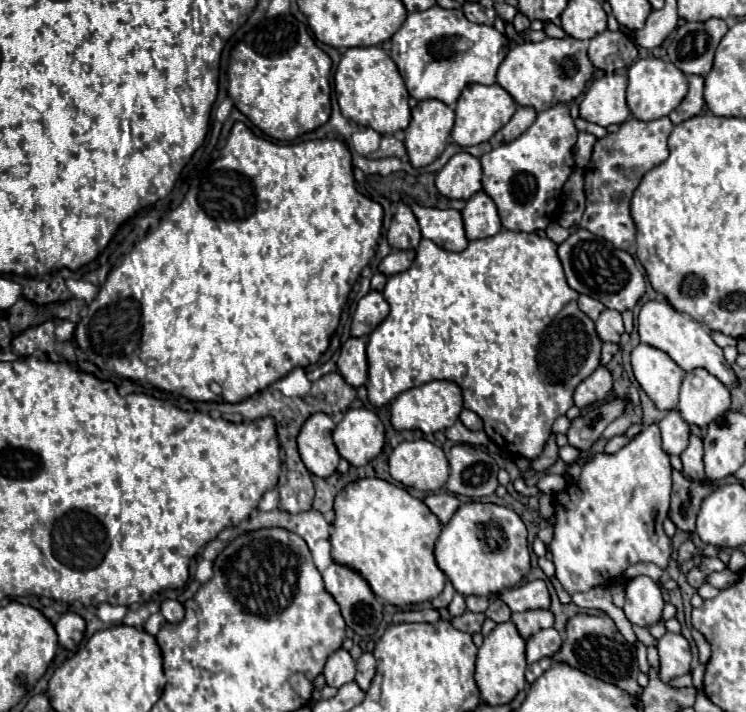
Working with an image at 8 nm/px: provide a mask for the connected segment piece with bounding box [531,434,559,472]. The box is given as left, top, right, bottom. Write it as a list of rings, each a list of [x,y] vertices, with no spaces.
[[[551,434],[551,438],[547,440],[547,444],[545,444],[545,448],[543,448],[543,452],[541,452],[541,456],[537,458],[537,460],[531,460],[531,468],[533,470],[537,470],[537,472],[543,472],[543,470],[547,470],[551,464],[555,464],[557,462],[557,444],[555,444],[555,434]]]

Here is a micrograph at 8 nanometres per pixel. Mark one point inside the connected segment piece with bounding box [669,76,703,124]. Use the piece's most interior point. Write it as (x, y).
(692, 104)

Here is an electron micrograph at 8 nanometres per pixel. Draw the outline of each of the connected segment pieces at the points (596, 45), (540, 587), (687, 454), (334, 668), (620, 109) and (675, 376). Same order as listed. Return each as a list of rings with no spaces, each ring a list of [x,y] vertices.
[[[605,30],[589,40],[589,58],[595,68],[615,72],[617,68],[627,68],[637,60],[637,46],[621,30]]]
[[[533,580],[519,588],[503,592],[503,602],[511,608],[511,612],[525,612],[535,608],[549,608],[551,596],[543,580]]]
[[[691,436],[691,442],[687,450],[681,454],[683,460],[683,474],[691,480],[705,482],[705,470],[703,470],[703,440],[697,436]]]
[[[339,648],[327,658],[323,672],[325,672],[325,678],[327,678],[329,686],[341,688],[343,684],[353,682],[353,678],[355,678],[355,662],[353,662],[353,658],[351,658],[351,654],[347,650]]]
[[[607,74],[595,80],[579,104],[581,116],[599,126],[625,122],[629,118],[625,88],[627,76],[621,74]]]
[[[639,344],[631,352],[631,366],[637,382],[655,402],[659,410],[671,410],[677,404],[683,368],[679,368],[665,352]]]

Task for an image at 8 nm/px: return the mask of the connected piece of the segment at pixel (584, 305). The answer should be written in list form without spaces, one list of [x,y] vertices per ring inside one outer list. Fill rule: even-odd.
[[[585,294],[579,296],[579,308],[581,308],[591,320],[597,320],[597,316],[605,310],[605,306],[603,306],[599,300],[593,300],[591,296],[585,296]]]

